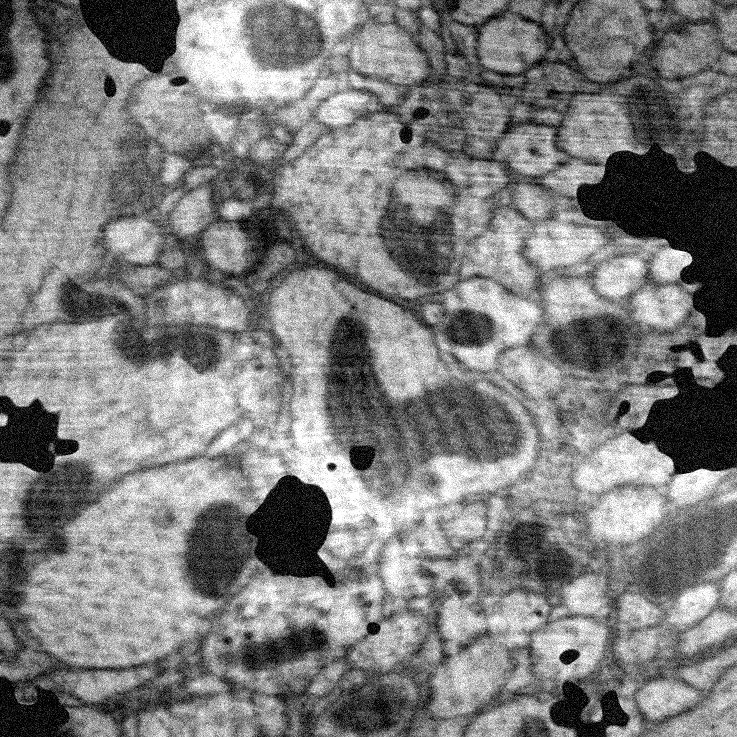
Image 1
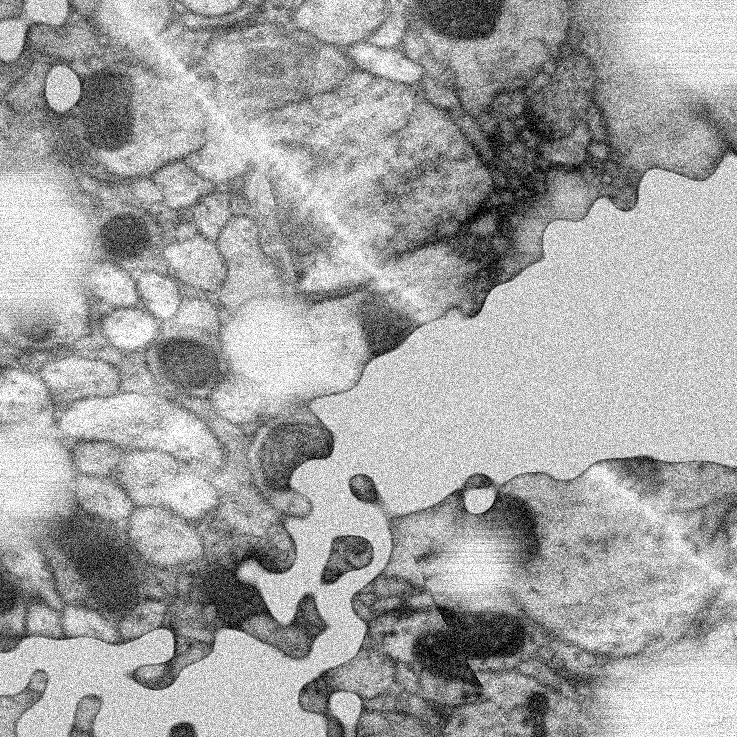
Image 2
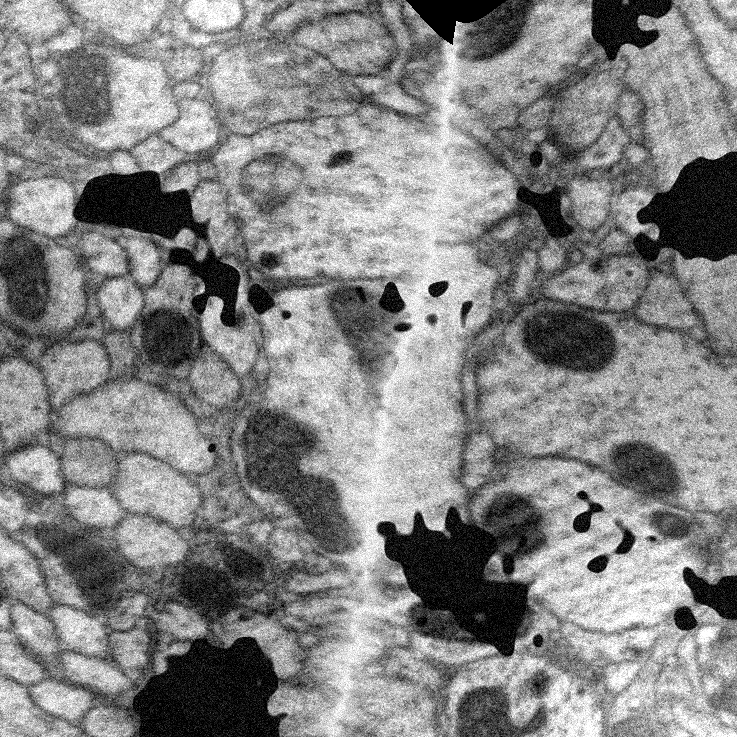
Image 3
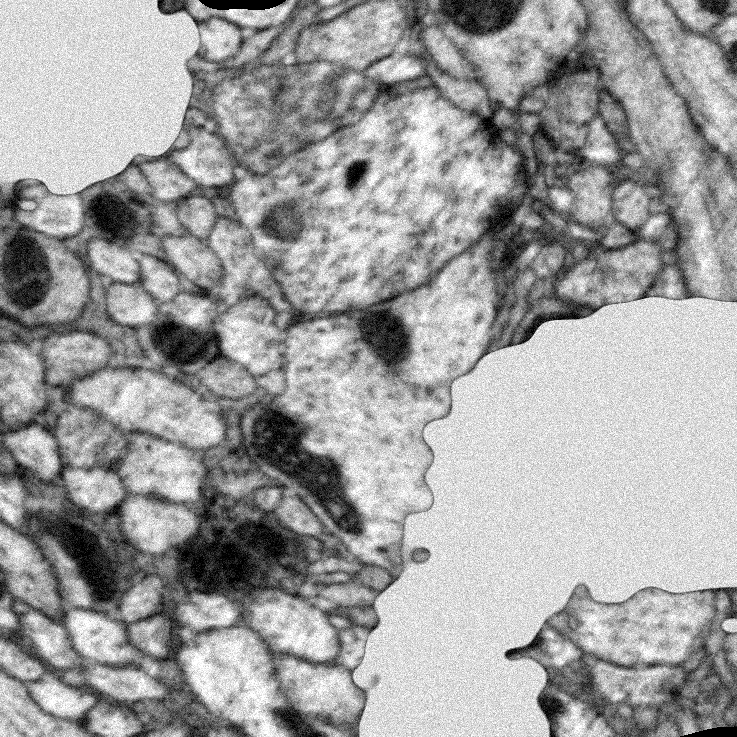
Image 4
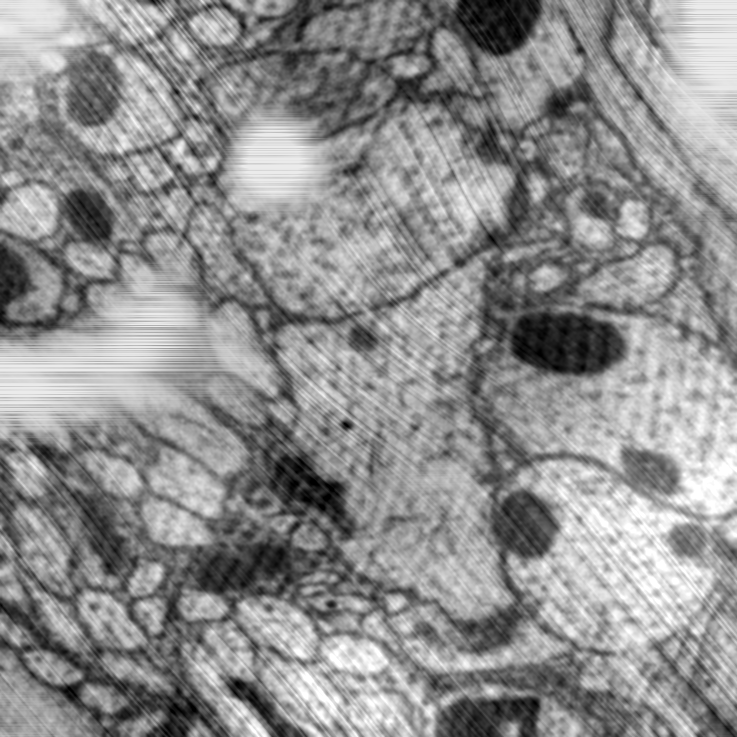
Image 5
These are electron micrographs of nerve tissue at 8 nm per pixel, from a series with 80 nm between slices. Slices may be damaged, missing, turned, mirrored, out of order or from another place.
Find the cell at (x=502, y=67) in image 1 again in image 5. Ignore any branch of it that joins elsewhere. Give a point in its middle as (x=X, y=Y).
(x=215, y=27)

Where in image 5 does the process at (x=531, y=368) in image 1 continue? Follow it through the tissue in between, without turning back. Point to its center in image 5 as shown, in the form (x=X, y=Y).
(x=234, y=398)

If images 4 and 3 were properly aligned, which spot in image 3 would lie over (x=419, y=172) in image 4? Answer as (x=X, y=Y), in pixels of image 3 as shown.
(x=407, y=187)

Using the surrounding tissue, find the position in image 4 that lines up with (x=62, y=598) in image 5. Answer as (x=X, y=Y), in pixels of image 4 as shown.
(x=62, y=630)

